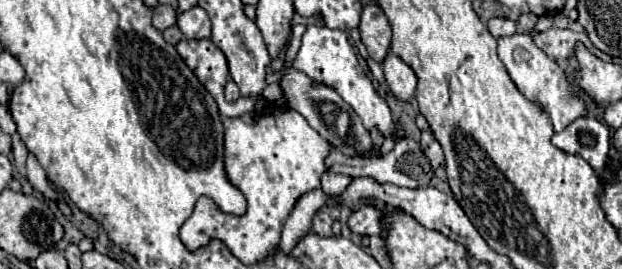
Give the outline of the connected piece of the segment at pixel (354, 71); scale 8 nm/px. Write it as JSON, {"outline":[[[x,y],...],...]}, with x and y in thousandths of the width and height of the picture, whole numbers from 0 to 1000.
{"outline":[[[494,97],[484,178],[474,208],[474,253],[490,268],[494,283],[500,283],[503,297],[542,335],[545,357],[574,416],[574,431],[580,439],[580,454],[590,483],[609,476],[609,491],[616,506],[629,506],[629,513],[635,506],[635,454],[632,454],[629,409],[625,409],[622,379],[600,327],[596,290],[580,260],[574,208],[571,208],[571,193],[558,149],[558,126],[551,112]]]}

